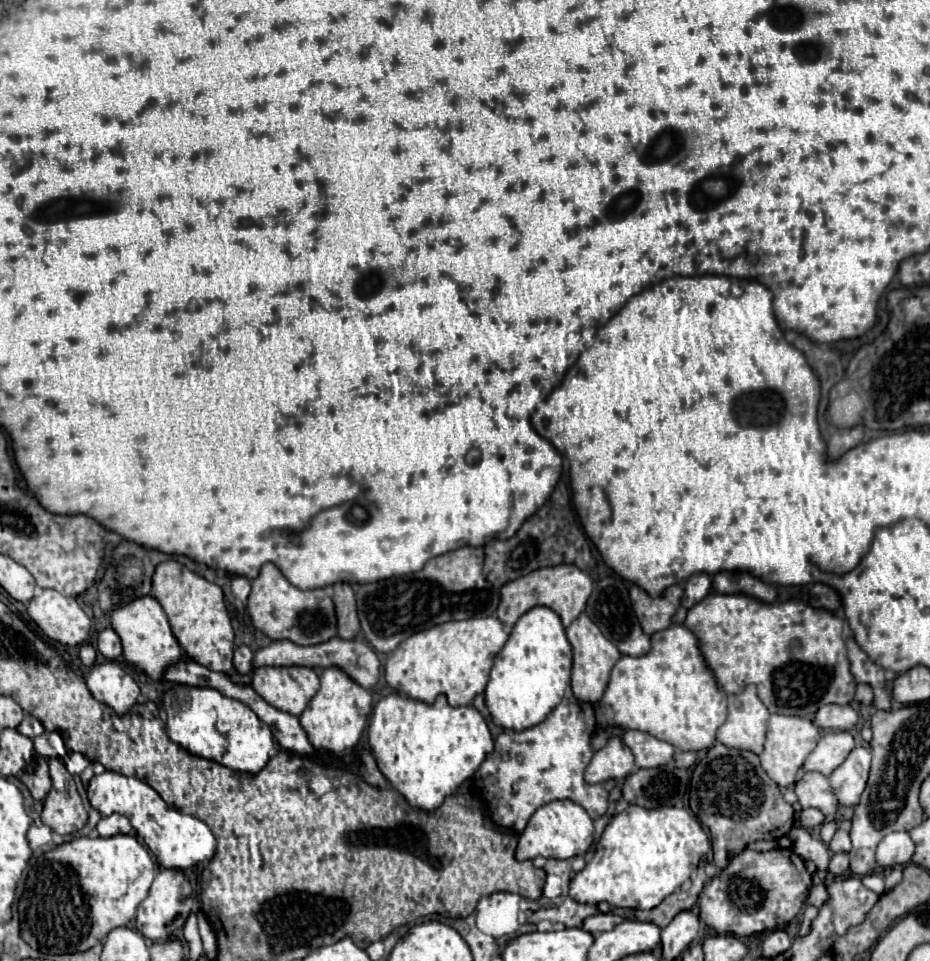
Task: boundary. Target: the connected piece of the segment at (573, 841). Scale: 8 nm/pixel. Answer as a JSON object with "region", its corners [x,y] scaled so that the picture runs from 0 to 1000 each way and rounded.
{"region":[[[596,832],[591,837],[585,837],[574,845],[570,851],[566,864],[559,868],[557,882],[555,882],[555,895],[574,895],[576,891],[585,893],[615,893],[622,889],[628,889],[639,874],[639,857],[632,845],[613,832]]]}

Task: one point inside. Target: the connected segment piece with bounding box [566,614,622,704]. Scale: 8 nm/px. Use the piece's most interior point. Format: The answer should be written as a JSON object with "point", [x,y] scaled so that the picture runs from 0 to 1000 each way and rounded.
{"point":[639,683]}

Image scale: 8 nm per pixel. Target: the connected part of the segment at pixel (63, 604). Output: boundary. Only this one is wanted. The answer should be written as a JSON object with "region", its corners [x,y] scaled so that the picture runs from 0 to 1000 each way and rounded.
{"region":[[[43,614],[32,624],[30,639],[60,668],[82,672],[95,664],[97,643],[80,622],[60,614]]]}

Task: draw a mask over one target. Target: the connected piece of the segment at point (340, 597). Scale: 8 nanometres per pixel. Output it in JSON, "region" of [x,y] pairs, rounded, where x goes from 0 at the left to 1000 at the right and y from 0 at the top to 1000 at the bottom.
{"region":[[[359,608],[359,631],[363,645],[363,662],[370,666],[378,666],[385,660],[387,647],[383,641],[383,624],[376,608]]]}

